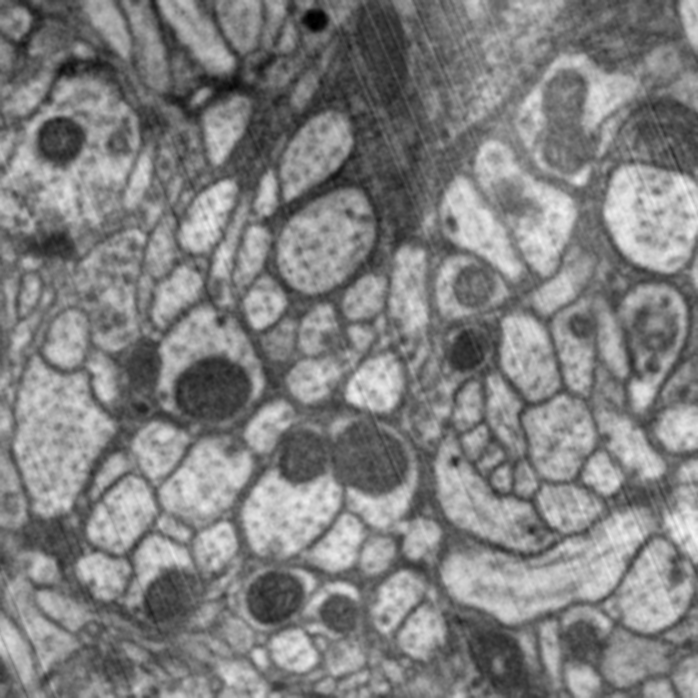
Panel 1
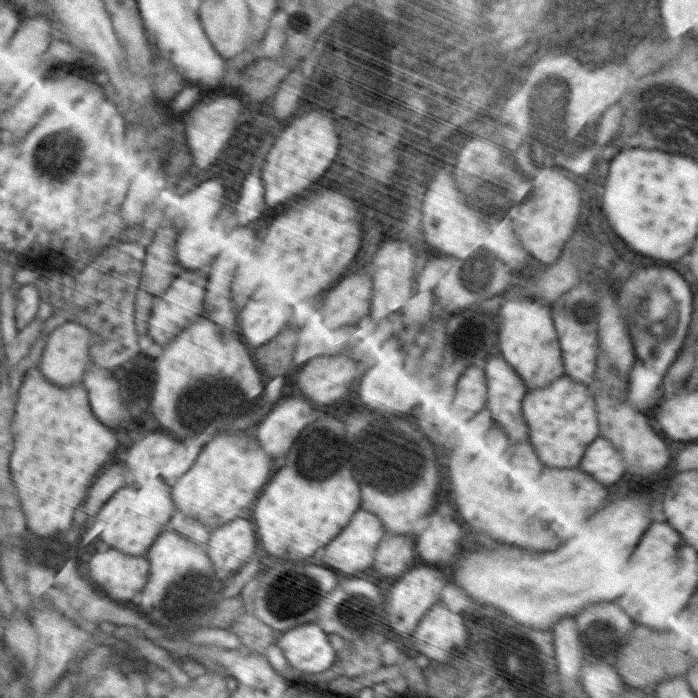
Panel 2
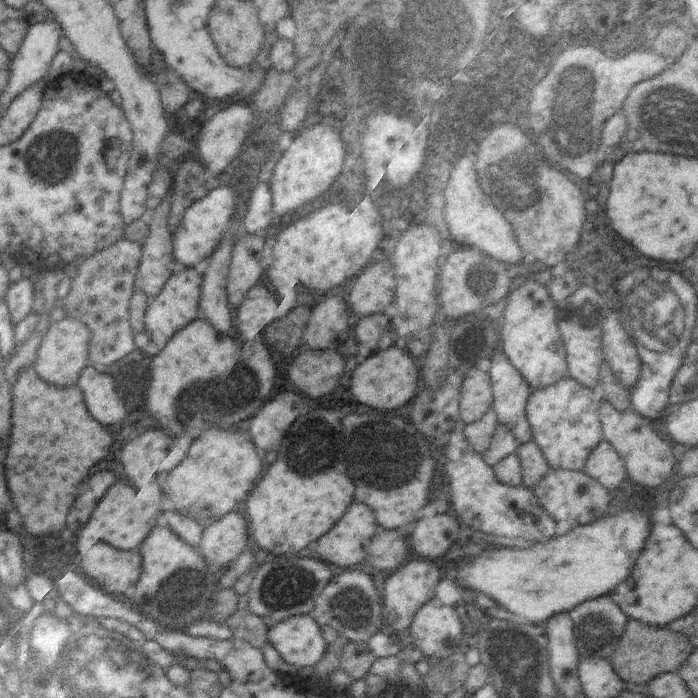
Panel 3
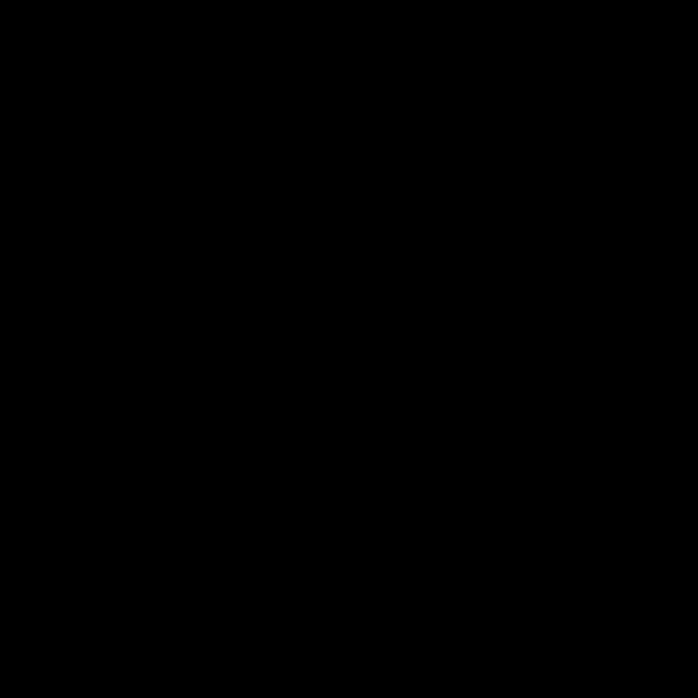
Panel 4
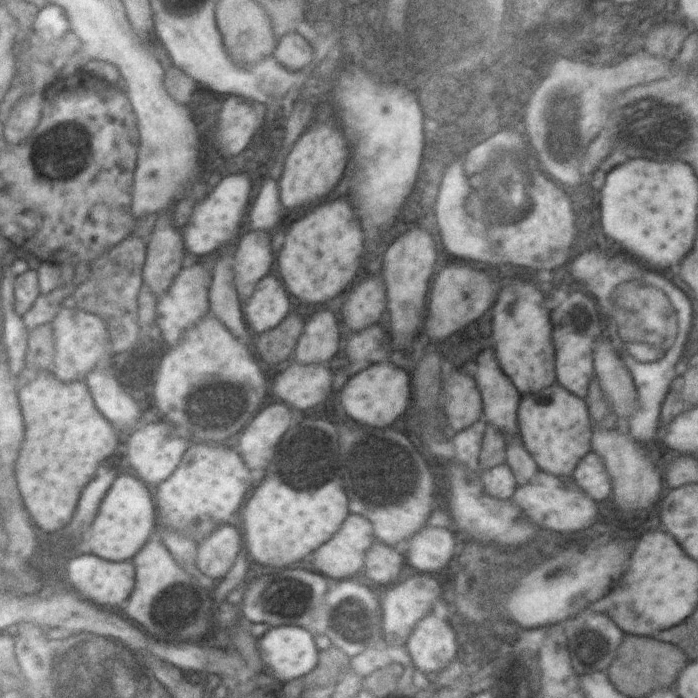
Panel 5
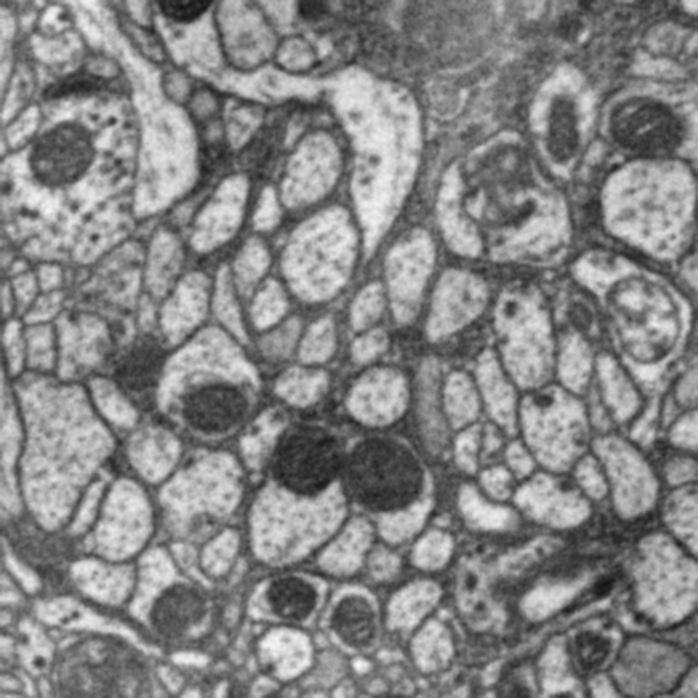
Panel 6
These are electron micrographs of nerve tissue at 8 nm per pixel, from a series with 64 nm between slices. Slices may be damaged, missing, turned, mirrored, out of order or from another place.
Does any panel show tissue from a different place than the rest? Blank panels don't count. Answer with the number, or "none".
none

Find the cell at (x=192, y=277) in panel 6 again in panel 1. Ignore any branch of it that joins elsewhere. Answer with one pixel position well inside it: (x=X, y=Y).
(x=185, y=286)

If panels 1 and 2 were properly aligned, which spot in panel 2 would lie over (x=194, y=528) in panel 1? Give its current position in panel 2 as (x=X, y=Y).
(x=210, y=526)

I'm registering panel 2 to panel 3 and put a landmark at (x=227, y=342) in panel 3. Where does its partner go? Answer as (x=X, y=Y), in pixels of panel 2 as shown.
(x=233, y=345)

